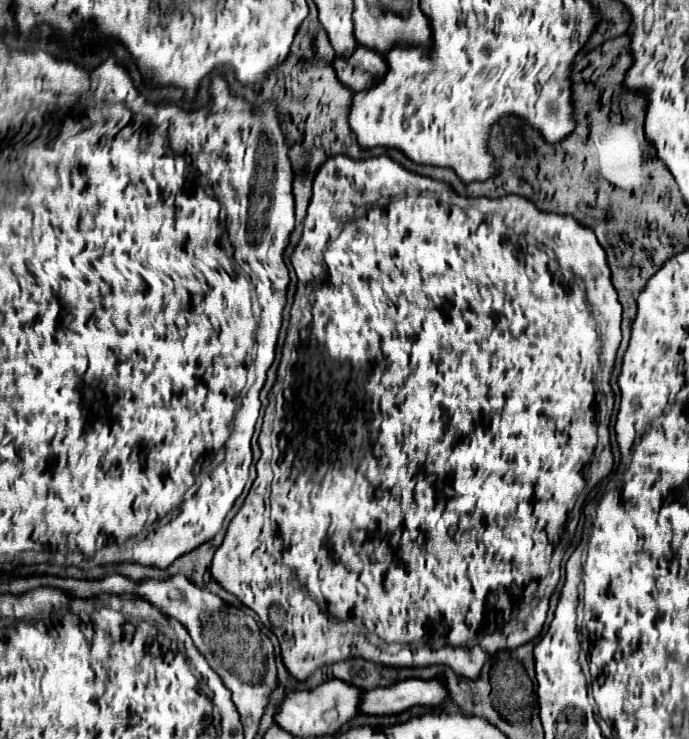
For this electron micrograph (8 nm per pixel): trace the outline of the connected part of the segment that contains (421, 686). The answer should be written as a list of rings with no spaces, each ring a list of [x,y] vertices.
[[[403,680],[389,688],[375,688],[361,694],[359,712],[367,716],[399,714],[411,706],[437,706],[447,700],[447,690],[441,680]]]

